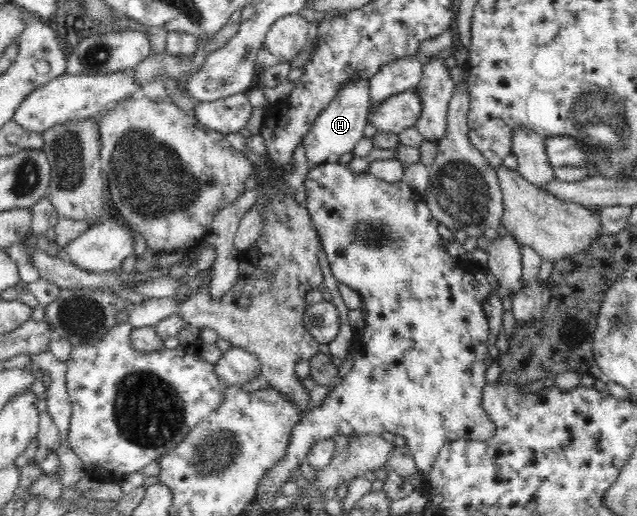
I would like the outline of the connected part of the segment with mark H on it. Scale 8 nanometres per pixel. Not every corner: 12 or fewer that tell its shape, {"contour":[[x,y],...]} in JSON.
{"contour":[[368,78],[344,82],[303,137],[317,166],[364,137]]}

